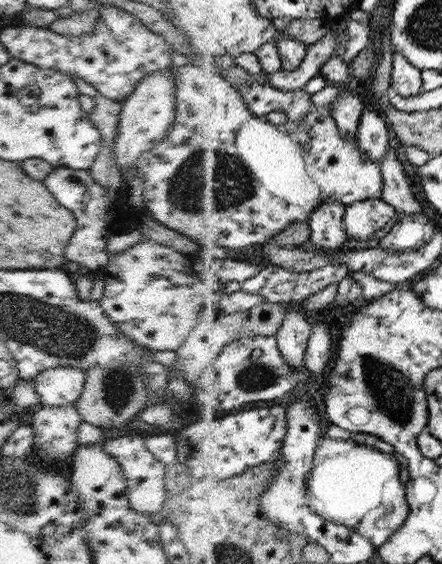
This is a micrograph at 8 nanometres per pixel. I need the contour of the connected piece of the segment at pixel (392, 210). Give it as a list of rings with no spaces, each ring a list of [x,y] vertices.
[[[369,199],[348,205],[345,224],[350,236],[358,241],[370,241],[374,233],[382,231],[396,215],[397,207],[384,199]]]

